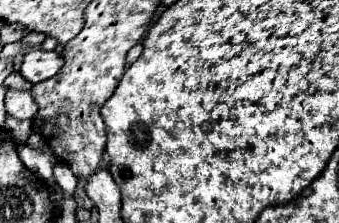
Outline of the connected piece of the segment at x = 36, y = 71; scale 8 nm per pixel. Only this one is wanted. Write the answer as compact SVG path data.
M32 48L20 66L20 74L30 82L30 84L38 84L42 80L52 78L58 70L62 68L62 56L54 50L46 52L40 48Z

